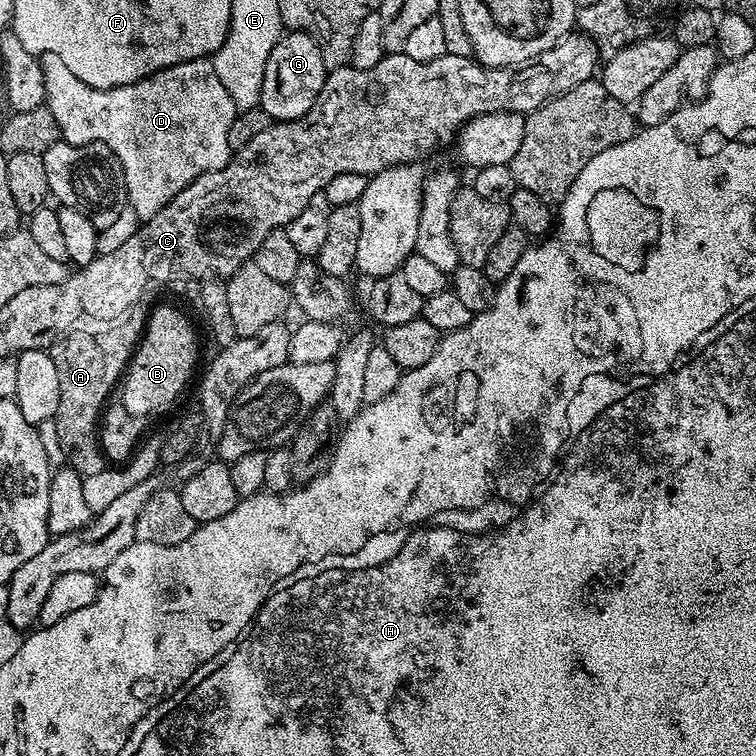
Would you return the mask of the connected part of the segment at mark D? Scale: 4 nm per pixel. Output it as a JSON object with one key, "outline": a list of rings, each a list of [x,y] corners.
{"outline":[[[45,54],[39,57],[39,62],[46,78],[46,106],[58,122],[60,139],[71,144],[104,144],[114,150],[118,162],[122,162],[127,207],[141,221],[158,214],[162,206],[169,204],[202,174],[222,170],[234,155],[230,146],[230,126],[238,109],[226,86],[222,86],[222,78],[218,78],[211,59],[175,64],[158,70],[153,76],[117,88],[86,86],[86,82],[70,74],[58,54]]]}

